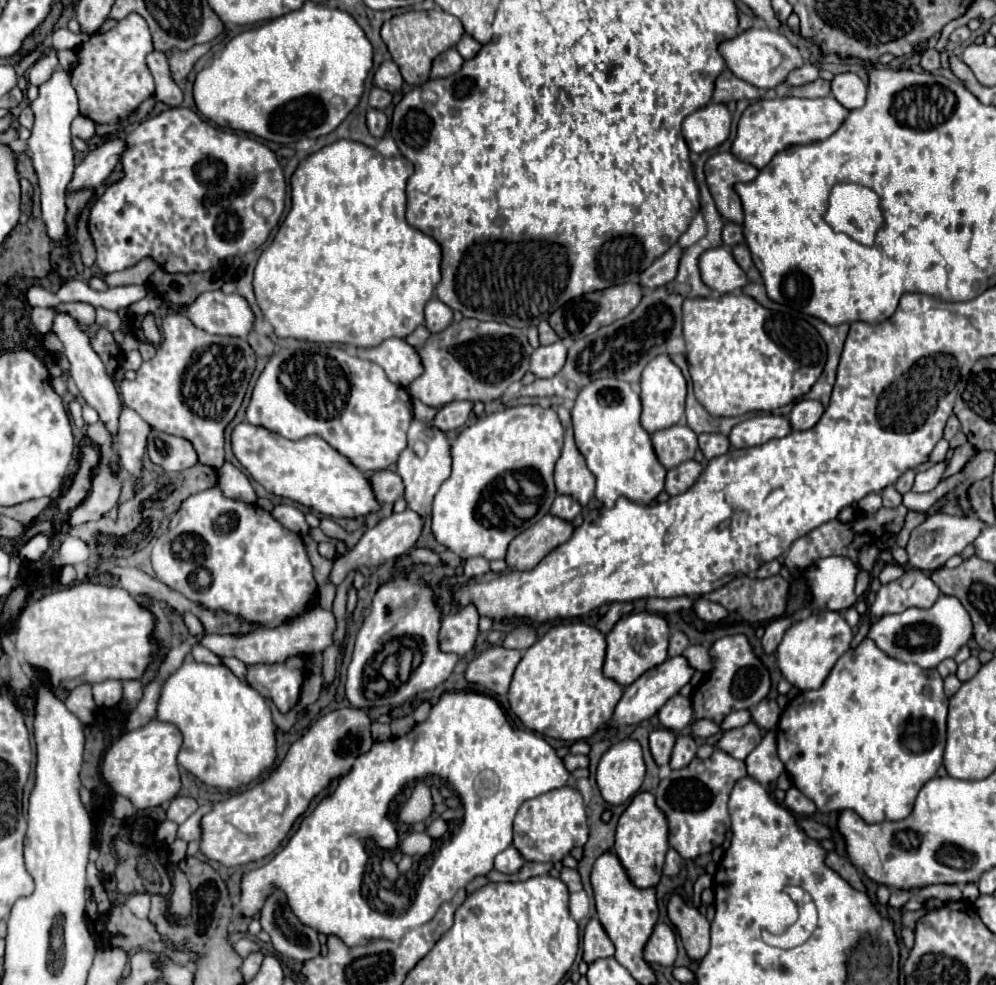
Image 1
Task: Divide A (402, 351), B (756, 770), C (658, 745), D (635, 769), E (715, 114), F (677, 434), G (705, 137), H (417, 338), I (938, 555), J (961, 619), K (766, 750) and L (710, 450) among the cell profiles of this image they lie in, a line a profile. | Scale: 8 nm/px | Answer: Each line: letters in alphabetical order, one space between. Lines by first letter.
A
B K
C
D
E G
F
H
I
J
L

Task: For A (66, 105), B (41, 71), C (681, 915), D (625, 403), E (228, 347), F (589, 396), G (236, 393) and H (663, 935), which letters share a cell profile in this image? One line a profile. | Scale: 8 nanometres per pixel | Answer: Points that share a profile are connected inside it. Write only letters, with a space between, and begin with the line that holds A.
A
B
C
D F
E G
H

